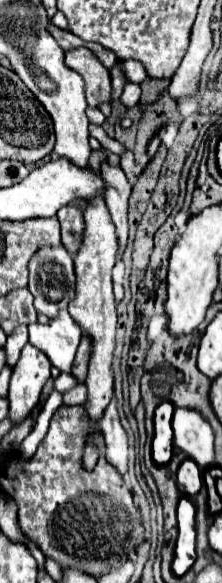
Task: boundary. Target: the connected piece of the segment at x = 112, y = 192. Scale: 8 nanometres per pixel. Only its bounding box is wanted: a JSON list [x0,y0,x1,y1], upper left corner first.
[103,164,131,262]

